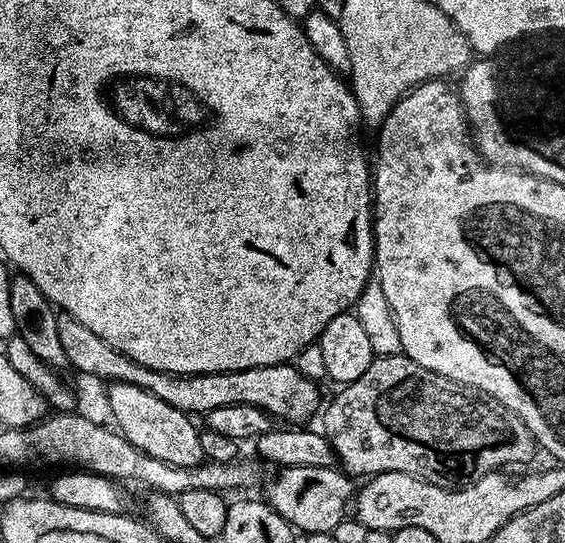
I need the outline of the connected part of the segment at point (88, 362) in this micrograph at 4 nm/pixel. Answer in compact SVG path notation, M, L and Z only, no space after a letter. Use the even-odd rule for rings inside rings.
M58 312L57 326L59 344L63 347L63 355L67 355L70 370L75 369L78 374L97 376L104 383L118 381L135 384L183 413L204 415L215 411L215 407L247 403L259 407L278 422L305 423L308 422L305 421L308 417L313 417L316 413L318 416L323 405L321 393L317 390L320 389L318 382L299 375L296 364L293 363L230 373L164 373L143 367L143 363L135 363L135 359L115 351L111 343L99 339L95 331L87 331L87 327L83 327L83 323L79 323L79 319L69 313Z

